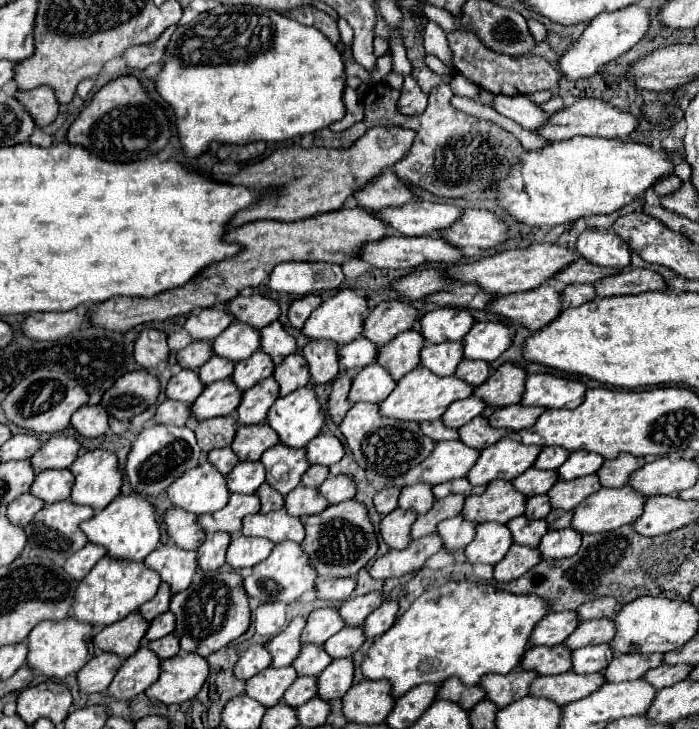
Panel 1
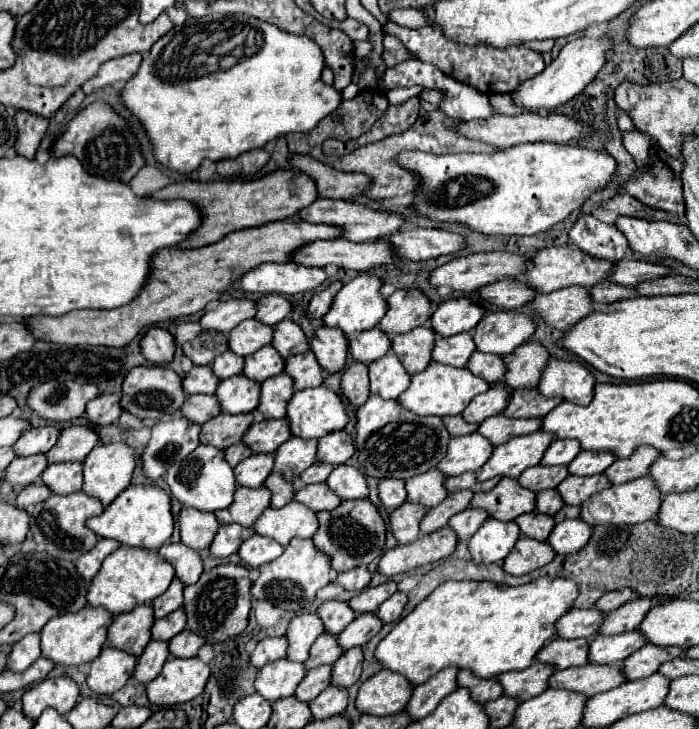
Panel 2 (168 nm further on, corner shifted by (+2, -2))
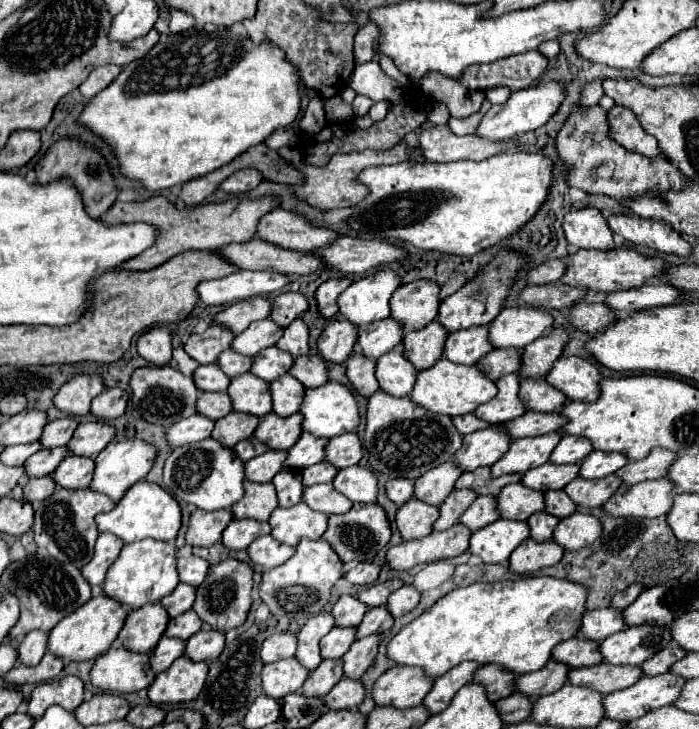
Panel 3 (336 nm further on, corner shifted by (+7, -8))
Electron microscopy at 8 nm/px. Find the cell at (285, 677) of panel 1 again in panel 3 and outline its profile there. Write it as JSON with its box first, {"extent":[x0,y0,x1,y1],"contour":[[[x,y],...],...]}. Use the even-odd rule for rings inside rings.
{"extent":[262,658,310,700],"contour":[[[294,658],[264,664],[264,670],[262,670],[264,694],[280,700],[286,694],[292,694],[298,688],[302,688],[302,684],[308,678],[308,674],[310,672]]]}

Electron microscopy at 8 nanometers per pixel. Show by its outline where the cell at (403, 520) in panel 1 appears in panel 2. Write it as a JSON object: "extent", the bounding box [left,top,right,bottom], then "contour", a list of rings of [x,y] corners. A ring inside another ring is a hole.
{"extent":[389,502,427,544],"contour":[[[405,502],[397,510],[391,512],[389,524],[391,524],[391,532],[397,540],[397,544],[409,544],[409,542],[417,540],[419,522],[425,516],[425,512],[427,510],[423,506],[411,504],[411,502]]]}

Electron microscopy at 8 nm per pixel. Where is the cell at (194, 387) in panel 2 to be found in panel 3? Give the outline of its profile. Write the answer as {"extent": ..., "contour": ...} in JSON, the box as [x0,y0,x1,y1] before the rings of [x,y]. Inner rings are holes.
{"extent":[194,362,230,392],"contour":[[[216,362],[210,366],[198,366],[194,372],[194,380],[198,388],[206,392],[220,392],[226,390],[230,384],[230,378],[222,372],[222,368]]]}

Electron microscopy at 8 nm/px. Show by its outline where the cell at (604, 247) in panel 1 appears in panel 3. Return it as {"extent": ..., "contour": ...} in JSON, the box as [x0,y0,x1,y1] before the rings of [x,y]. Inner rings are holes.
{"extent":[564,208,614,250],"contour":[[[580,208],[570,210],[564,216],[564,232],[568,244],[574,248],[596,248],[612,250],[614,236],[606,224],[606,218],[598,208]]]}

